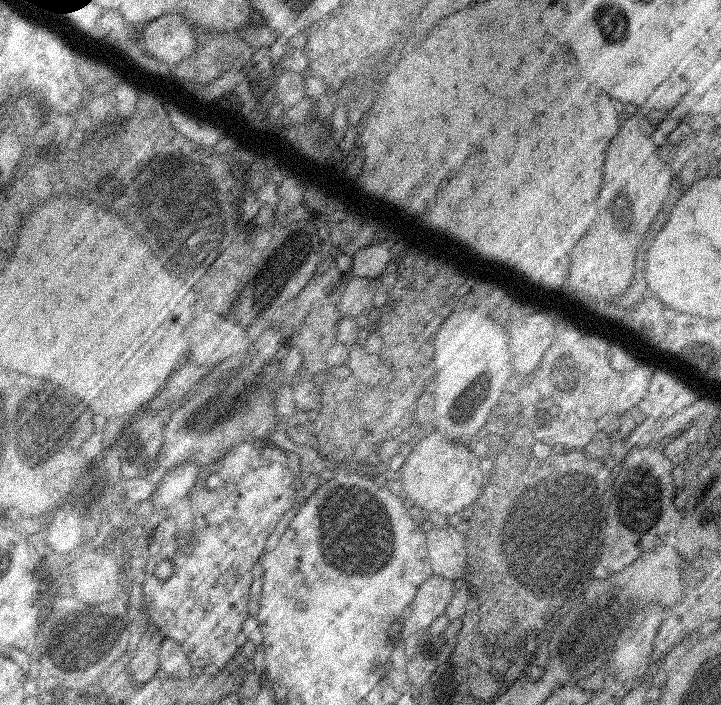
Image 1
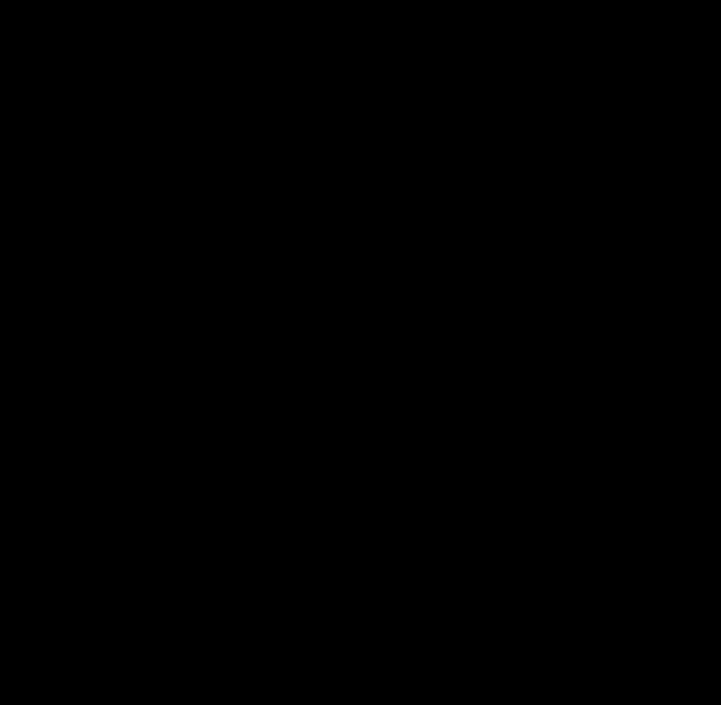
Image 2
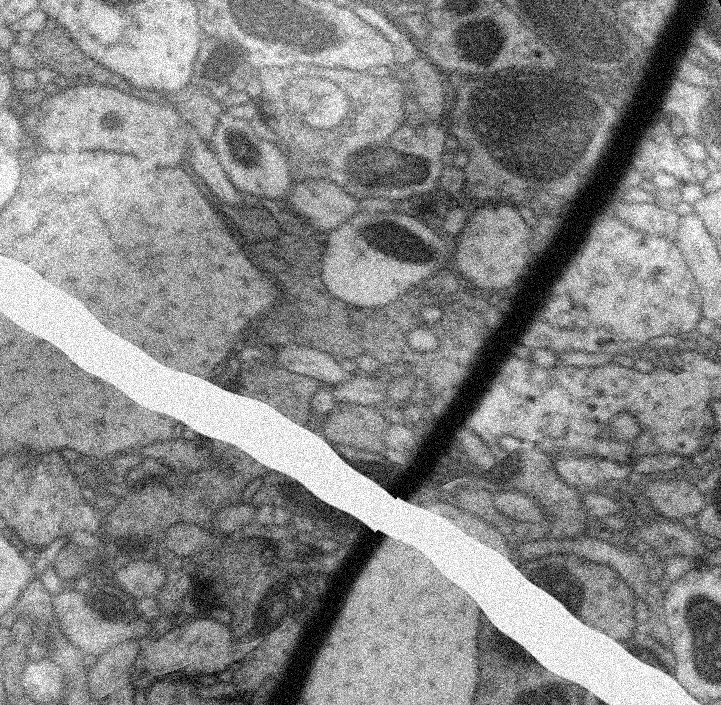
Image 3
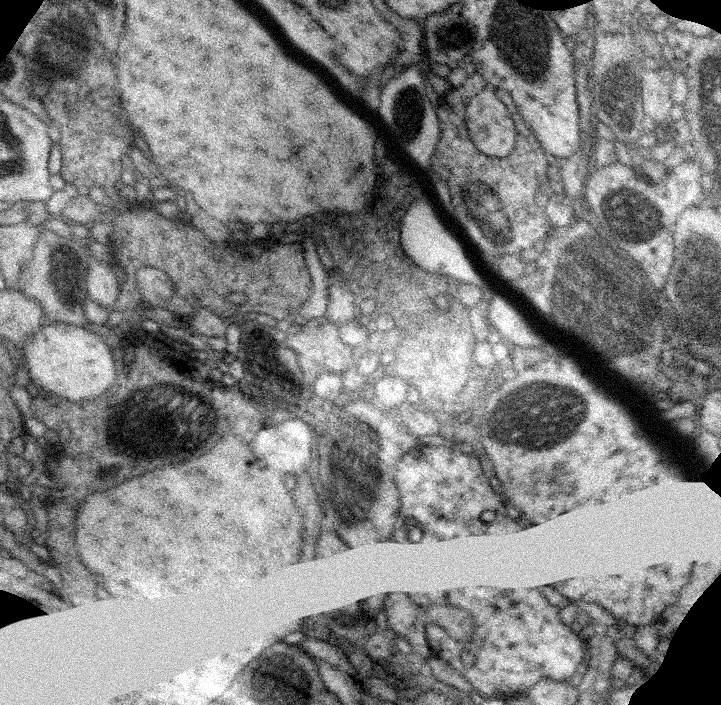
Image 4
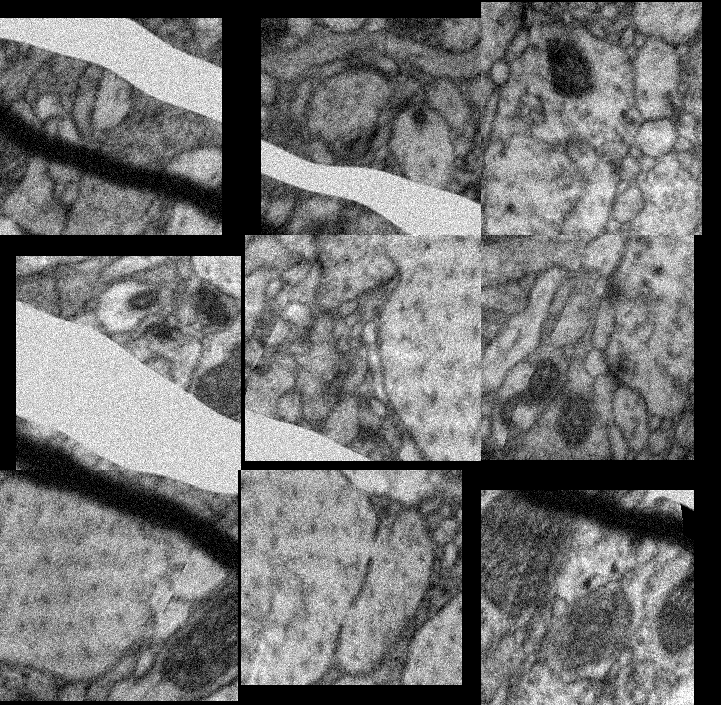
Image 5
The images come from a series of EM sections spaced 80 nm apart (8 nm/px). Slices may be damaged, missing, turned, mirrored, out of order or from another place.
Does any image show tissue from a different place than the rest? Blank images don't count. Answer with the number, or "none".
none

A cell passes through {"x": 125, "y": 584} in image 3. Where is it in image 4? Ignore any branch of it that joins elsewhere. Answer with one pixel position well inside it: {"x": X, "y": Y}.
{"x": 103, "y": 286}

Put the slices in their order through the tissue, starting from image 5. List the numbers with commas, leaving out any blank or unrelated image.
5, 3, 4, 1

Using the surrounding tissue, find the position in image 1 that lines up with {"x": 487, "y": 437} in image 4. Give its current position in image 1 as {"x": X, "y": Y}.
{"x": 318, "y": 499}

